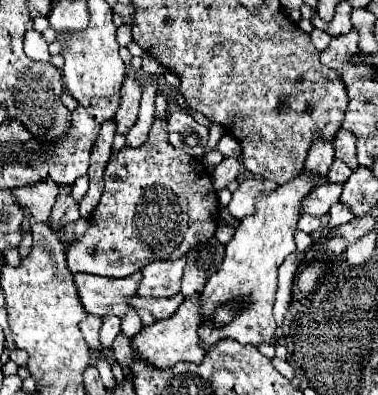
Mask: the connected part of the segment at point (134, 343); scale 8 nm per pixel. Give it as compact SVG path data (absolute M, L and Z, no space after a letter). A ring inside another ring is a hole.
M199 294L185 298L183 304L177 308L177 312L171 318L153 322L151 326L145 326L141 332L137 332L131 338L131 348L137 352L137 356L141 356L143 362L147 362L159 370L171 368L177 362L201 364L201 360L205 358L205 350L199 346L199 340L197 340L197 328L199 328L199 320L201 320L199 308L201 308Z

